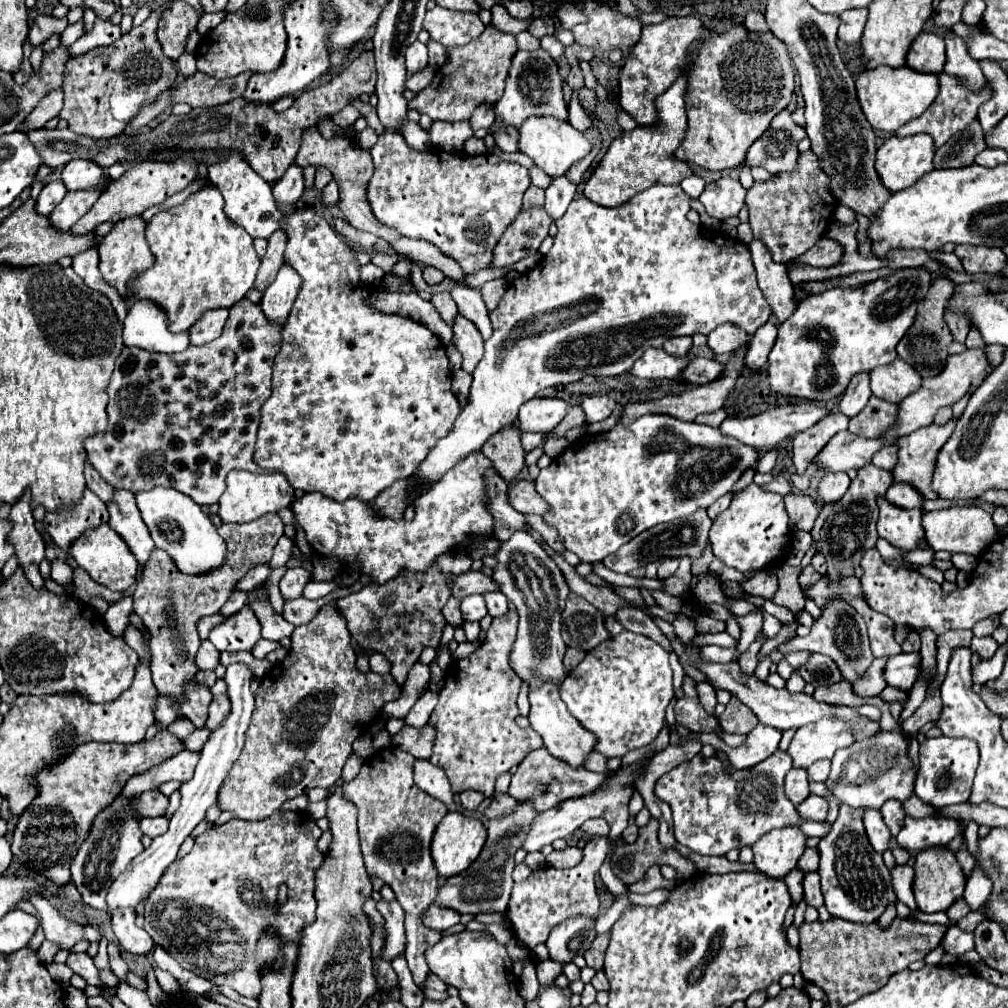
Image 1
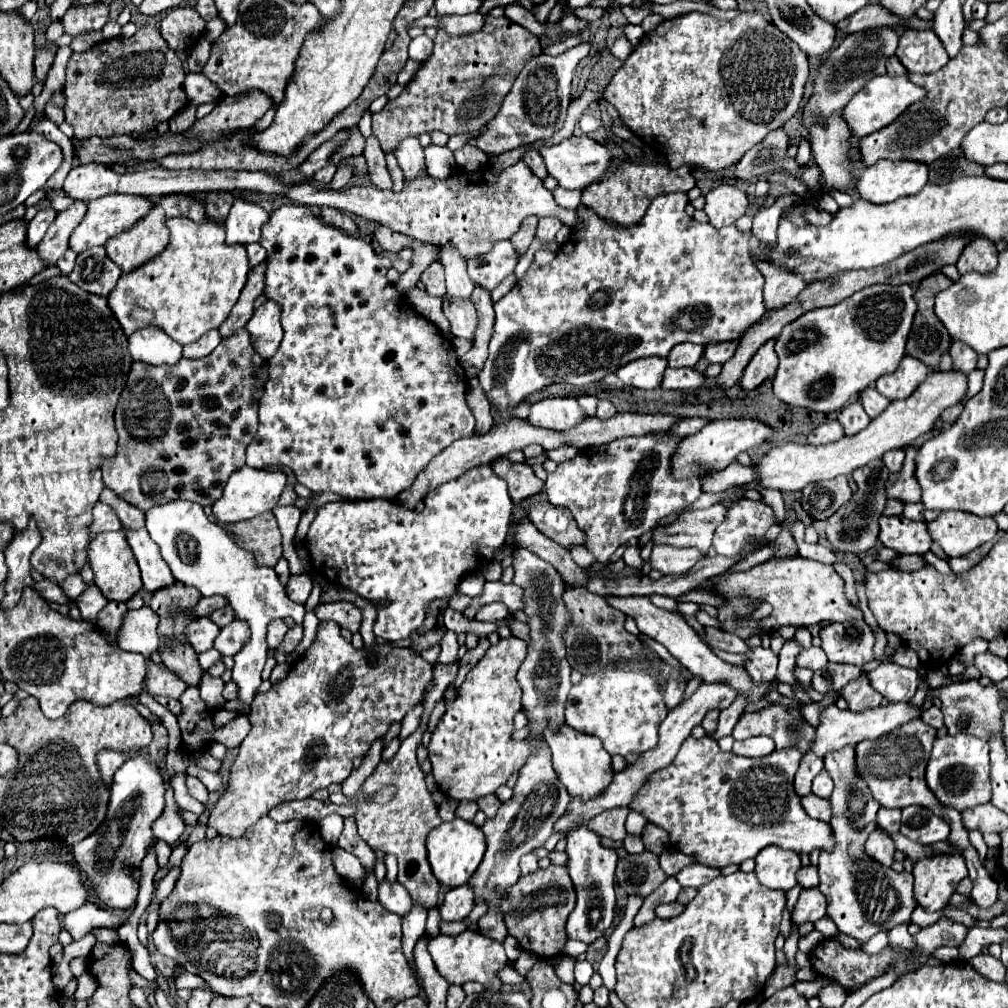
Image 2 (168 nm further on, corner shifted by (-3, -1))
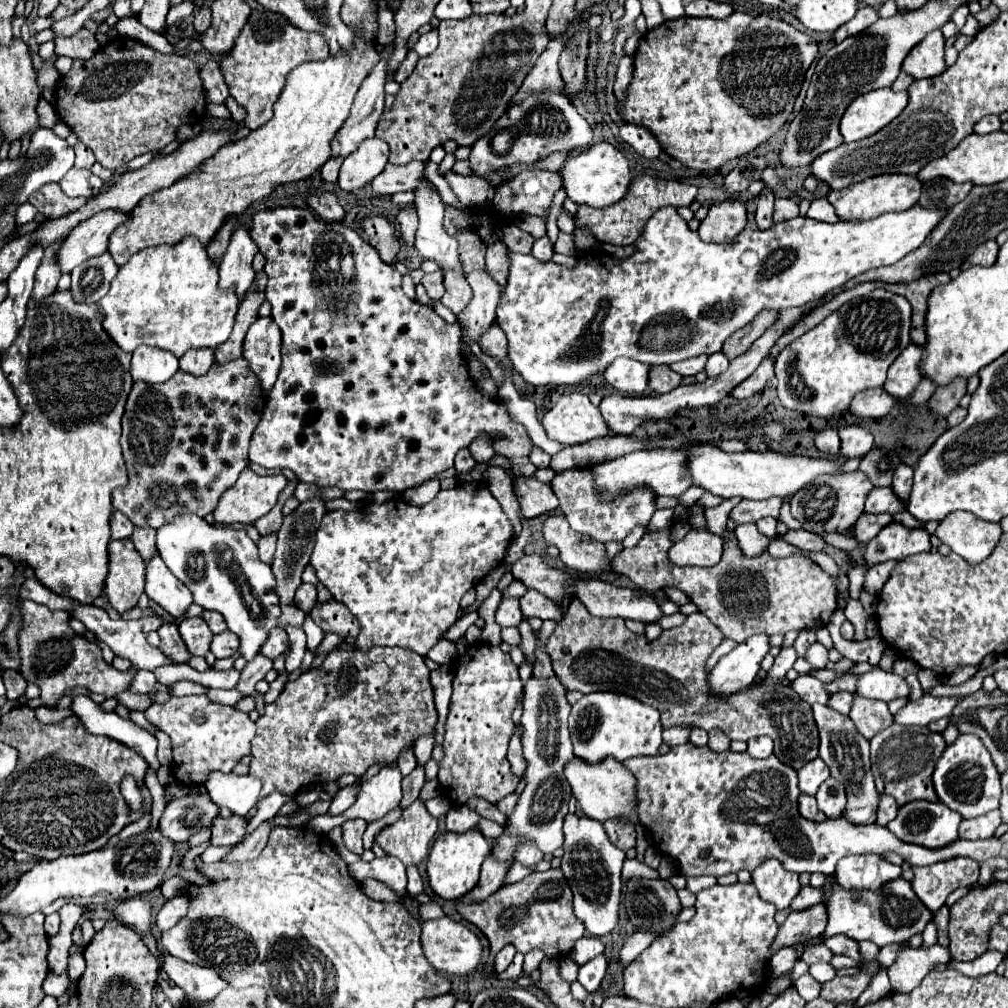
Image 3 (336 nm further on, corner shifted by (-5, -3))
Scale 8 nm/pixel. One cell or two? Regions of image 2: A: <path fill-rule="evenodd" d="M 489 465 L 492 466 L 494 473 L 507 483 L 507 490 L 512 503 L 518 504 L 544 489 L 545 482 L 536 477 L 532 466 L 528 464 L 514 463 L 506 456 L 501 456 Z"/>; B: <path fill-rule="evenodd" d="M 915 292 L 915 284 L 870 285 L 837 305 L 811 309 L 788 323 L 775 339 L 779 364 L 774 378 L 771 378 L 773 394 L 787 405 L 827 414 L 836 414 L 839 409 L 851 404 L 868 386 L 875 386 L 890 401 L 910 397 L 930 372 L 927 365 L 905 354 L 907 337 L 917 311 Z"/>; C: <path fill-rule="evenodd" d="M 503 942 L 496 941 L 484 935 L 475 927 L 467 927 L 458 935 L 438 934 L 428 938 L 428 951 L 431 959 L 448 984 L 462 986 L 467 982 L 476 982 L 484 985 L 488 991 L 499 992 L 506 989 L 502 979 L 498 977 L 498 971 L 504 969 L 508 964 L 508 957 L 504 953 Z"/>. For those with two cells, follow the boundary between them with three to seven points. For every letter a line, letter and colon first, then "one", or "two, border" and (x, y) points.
A: one
B: two, border (905, 354), (892, 372), (882, 374), (873, 385)
C: one

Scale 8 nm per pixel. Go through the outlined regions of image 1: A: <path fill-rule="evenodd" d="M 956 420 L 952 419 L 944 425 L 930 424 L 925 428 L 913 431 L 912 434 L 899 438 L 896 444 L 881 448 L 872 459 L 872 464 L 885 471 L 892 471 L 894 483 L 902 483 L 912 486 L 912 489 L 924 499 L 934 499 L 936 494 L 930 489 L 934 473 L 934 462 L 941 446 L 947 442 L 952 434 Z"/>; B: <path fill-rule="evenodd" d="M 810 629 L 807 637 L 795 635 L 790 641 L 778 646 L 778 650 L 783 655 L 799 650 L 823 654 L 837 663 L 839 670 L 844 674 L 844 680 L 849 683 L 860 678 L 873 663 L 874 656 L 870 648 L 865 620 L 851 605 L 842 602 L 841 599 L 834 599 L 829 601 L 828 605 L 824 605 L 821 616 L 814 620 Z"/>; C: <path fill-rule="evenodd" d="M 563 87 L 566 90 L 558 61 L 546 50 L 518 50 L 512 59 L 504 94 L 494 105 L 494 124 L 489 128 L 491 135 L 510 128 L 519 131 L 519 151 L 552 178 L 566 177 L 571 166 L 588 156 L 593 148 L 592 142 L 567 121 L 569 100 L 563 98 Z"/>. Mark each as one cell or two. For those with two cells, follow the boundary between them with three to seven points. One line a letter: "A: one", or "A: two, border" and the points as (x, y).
A: two, border (896, 444), (897, 461), (893, 470)
B: one
C: two, border (566, 121), (557, 120), (552, 116), (532, 116), (517, 130)

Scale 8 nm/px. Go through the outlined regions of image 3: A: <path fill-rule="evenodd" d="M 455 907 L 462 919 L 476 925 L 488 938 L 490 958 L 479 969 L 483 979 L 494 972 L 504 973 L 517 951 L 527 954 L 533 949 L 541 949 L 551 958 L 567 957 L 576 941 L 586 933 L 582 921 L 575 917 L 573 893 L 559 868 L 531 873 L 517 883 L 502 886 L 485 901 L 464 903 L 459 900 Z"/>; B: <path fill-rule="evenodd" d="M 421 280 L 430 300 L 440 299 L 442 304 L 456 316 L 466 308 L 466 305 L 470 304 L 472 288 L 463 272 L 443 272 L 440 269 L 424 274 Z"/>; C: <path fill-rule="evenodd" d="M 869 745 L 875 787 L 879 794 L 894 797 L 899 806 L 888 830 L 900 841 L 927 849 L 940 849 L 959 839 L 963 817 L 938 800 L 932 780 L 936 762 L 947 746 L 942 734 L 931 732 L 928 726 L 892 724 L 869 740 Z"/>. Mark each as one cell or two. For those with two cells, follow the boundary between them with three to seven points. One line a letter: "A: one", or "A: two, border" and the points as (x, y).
A: two, border (517, 950), (511, 944), (506, 944), (496, 954), (493, 965), (495, 971)
B: two, border (443, 272), (442, 284), (444, 291), (441, 300)
C: two, border (938, 801), (914, 799), (899, 806)

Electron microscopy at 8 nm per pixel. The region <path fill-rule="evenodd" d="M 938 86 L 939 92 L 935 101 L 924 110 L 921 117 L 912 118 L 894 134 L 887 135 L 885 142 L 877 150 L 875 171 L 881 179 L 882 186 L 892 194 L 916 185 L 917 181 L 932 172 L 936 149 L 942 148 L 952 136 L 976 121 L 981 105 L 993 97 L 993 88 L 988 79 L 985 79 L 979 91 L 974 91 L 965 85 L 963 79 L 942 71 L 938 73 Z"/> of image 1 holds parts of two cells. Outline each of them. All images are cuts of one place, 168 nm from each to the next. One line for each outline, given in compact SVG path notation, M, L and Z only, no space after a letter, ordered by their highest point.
M942 71L938 73L938 86L939 92L929 108L924 110L921 117L912 118L901 126L894 133L895 136L903 138L914 136L914 134L927 134L933 139L934 149L940 149L952 136L965 130L972 122L976 121L981 105L993 97L993 88L988 79L985 79L985 83L979 91L974 91L965 85L963 79Z
M894 134L887 135L885 142L877 150L874 165L882 186L890 193L896 194L916 185L917 181L934 169L935 151L933 139L927 134L914 134L903 138Z

